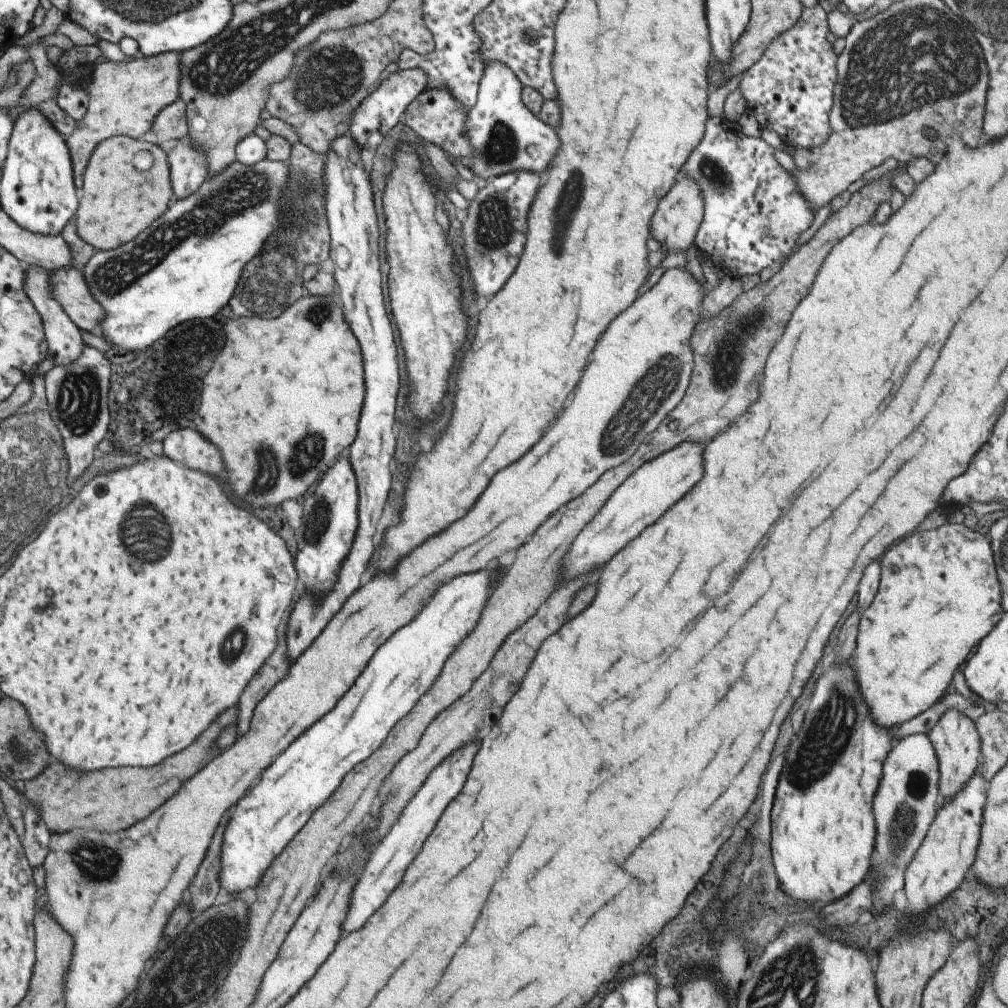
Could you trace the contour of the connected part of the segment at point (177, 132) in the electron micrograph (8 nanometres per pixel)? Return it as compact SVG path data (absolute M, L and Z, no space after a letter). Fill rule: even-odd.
M179 98L169 104L169 106L165 106L162 108L153 119L151 124L151 130L155 135L155 145L158 145L162 149L164 149L163 144L165 142L169 142L169 140L179 140L179 138L183 138L187 134L187 125L186 125L186 114L185 114L185 104Z

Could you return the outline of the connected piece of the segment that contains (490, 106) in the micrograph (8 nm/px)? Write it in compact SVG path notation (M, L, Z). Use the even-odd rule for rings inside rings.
M491 62L484 66L475 104L467 109L464 126L465 138L469 138L469 144L473 146L469 172L475 178L488 181L492 177L515 170L539 174L545 170L549 158L555 154L559 146L555 132L523 106L521 89L515 74L505 64Z

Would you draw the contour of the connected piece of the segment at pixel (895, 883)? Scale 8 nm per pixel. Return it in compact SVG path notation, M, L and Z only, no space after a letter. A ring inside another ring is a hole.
M912 734L893 743L882 764L879 788L873 796L873 820L875 820L875 842L869 858L868 873L864 878L871 882L871 908L865 918L876 918L891 909L893 897L904 889L905 868L935 814L938 796L938 762L935 751L926 734ZM873 876L873 880L871 880Z

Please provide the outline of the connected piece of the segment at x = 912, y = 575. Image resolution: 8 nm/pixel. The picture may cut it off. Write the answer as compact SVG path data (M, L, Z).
M947 521L935 529L913 532L893 544L879 564L879 590L861 614L853 666L859 666L855 678L871 718L881 728L889 729L921 714L951 690L951 674L965 662L973 646L999 622L1004 610L990 541L962 523Z

